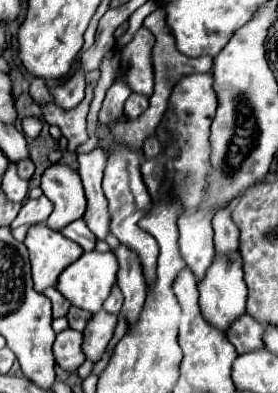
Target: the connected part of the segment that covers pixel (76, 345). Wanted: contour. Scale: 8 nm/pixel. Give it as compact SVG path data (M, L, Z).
M66 328L64 332L56 334L54 358L60 368L74 372L86 360L84 352L82 352L82 338L84 338L82 332L76 332L72 328Z

